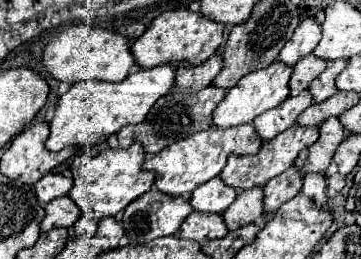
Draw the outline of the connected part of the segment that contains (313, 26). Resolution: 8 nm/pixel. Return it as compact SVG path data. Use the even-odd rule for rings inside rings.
M315 19L301 21L299 27L295 29L293 37L281 49L277 61L293 67L301 57L313 53L313 47L317 47L319 39L321 39L321 27L315 23Z

